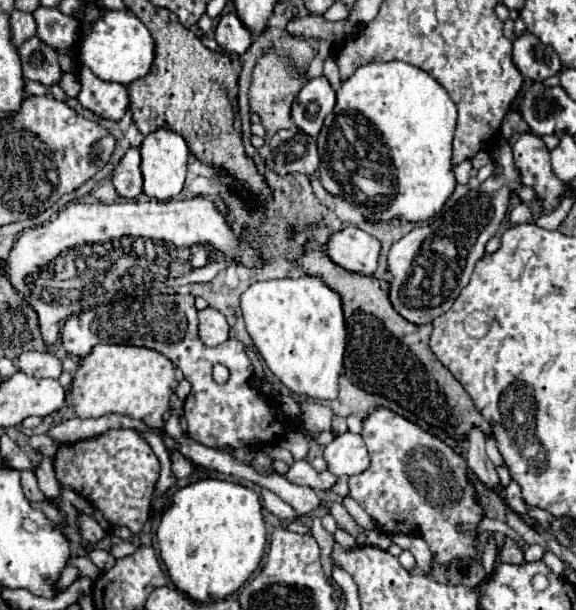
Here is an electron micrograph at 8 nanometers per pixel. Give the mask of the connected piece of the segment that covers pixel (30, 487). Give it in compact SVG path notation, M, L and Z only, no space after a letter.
M35 469L29 471L21 471L21 487L23 493L29 501L45 501L45 495L41 493L39 485L37 485L37 477L35 477Z

